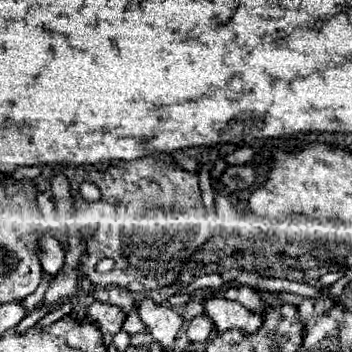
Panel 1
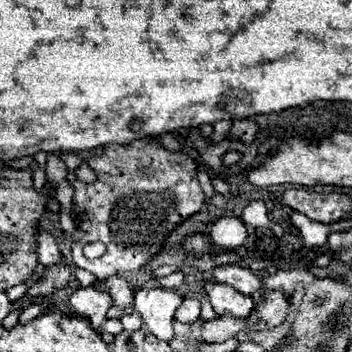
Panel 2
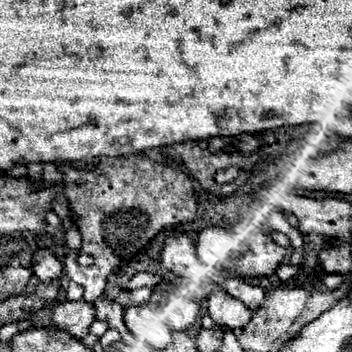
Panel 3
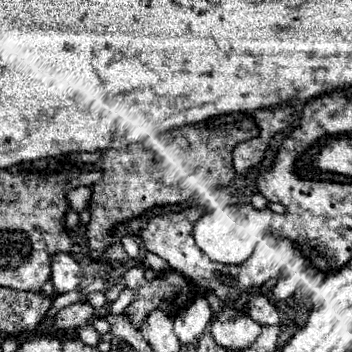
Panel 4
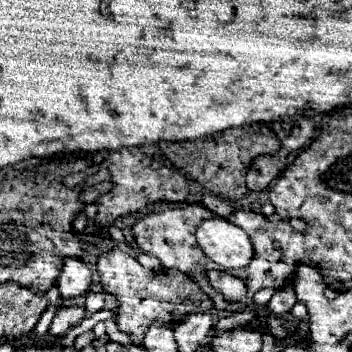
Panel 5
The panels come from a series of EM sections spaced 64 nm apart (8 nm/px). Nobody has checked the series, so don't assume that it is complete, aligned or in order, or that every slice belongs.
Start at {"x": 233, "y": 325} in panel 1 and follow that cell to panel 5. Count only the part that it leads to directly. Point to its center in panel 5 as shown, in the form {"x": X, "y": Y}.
{"x": 237, "y": 347}

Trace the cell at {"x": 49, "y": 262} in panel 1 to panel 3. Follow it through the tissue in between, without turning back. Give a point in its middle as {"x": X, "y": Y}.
{"x": 48, "y": 268}

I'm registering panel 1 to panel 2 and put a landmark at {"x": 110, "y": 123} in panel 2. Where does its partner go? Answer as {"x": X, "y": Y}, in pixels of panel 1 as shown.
{"x": 119, "y": 140}

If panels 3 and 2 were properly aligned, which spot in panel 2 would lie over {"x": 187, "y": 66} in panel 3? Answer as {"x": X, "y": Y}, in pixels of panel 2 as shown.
{"x": 189, "y": 52}

